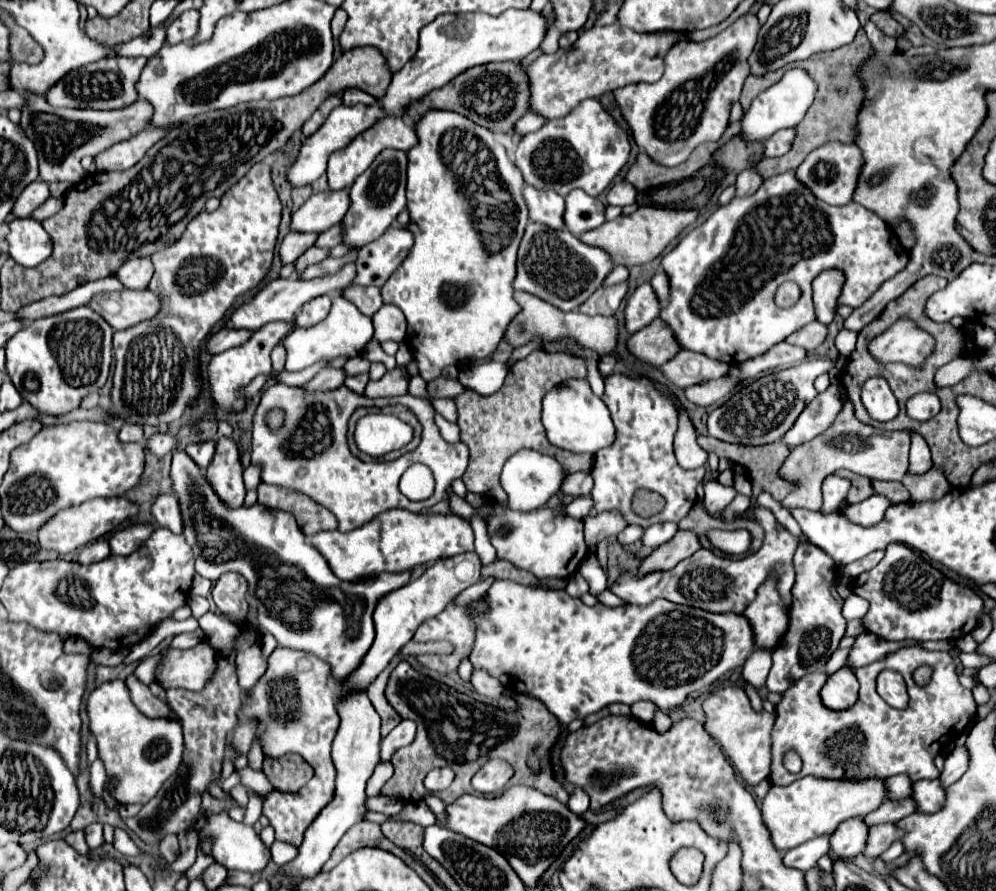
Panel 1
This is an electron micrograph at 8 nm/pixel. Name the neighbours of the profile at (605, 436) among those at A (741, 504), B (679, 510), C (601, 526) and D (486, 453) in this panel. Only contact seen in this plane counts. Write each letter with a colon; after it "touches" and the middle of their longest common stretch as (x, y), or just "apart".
A: apart
B: touches (613, 425)
C: apart
D: touches (544, 427)

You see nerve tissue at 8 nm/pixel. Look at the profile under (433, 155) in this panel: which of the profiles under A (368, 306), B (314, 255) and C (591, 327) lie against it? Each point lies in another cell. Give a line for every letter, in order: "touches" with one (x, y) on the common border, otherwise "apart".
A: touches (381, 296)
B: apart
C: touches (514, 315)

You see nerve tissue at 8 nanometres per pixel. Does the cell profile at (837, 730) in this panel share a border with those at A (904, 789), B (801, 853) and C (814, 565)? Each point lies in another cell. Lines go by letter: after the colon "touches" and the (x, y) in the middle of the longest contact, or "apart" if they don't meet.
A: touches (901, 774)
B: apart
C: touches (802, 677)

